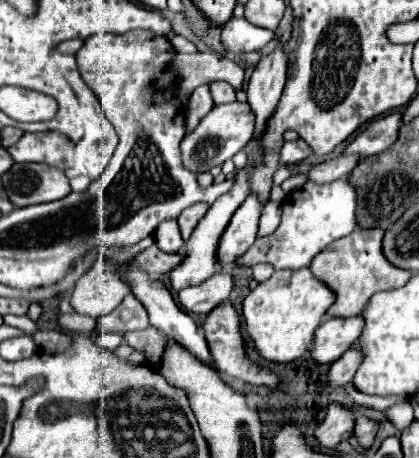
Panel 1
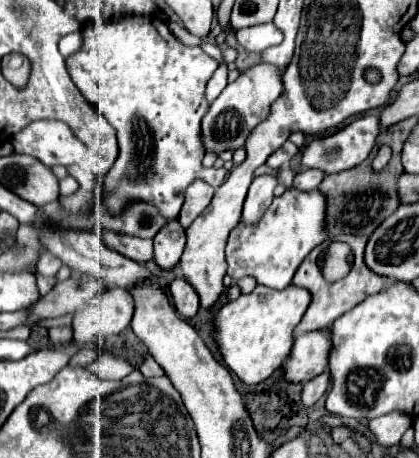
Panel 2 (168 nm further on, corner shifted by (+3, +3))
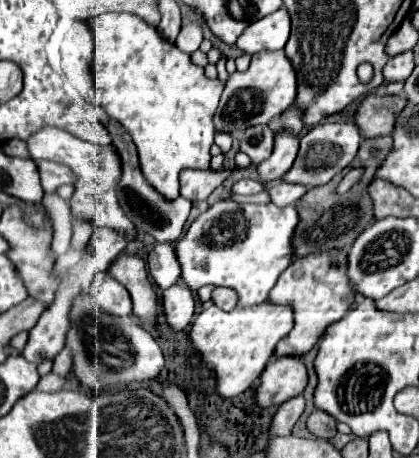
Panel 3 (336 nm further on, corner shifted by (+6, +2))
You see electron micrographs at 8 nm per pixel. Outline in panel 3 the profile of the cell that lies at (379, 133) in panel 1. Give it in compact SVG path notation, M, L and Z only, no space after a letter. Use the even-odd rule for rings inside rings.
M322 123L322 125L312 127L300 139L298 157L296 157L292 169L286 175L282 175L282 181L286 181L286 183L302 183L308 189L328 183L334 175L342 173L350 165L350 161L356 157L360 139L362 139L360 131L358 131L358 127L354 123Z

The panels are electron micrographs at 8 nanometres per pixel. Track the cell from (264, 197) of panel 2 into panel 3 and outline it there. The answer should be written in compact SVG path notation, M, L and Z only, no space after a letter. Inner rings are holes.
M282 129L276 133L274 153L258 165L258 173L262 181L274 181L274 179L278 181L292 167L298 153L298 143L300 139L296 139L296 135L290 133L288 129Z

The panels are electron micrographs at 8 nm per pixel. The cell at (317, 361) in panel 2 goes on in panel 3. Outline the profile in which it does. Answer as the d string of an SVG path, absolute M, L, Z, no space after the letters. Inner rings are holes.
M302 357L270 359L270 365L262 371L258 385L254 387L254 399L260 409L270 405L282 405L284 401L300 395L308 383L308 373Z

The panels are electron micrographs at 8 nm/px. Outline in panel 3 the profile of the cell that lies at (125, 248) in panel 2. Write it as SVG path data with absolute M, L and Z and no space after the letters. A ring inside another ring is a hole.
M44 127L34 137L28 139L28 151L30 151L30 157L34 161L48 159L54 163L62 163L74 171L74 175L76 175L74 189L76 191L70 199L70 207L72 207L72 213L76 217L90 219L94 223L94 227L110 227L110 229L118 229L122 233L136 235L132 221L126 217L126 213L122 213L122 207L118 205L116 187L120 181L122 165L118 161L118 153L114 153L112 143L98 147L98 145L92 145L88 141L80 141L62 129Z

